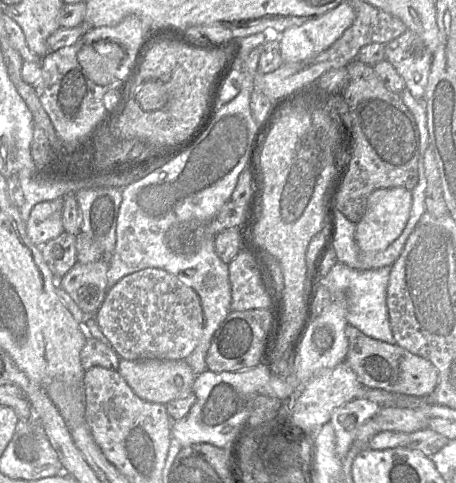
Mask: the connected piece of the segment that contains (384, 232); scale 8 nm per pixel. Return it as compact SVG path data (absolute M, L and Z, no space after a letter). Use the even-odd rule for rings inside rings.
M405 187L380 188L373 191L368 199L362 219L356 223L355 241L365 253L385 250L404 230L412 206L411 190Z

